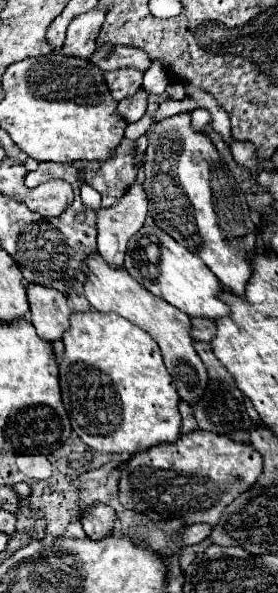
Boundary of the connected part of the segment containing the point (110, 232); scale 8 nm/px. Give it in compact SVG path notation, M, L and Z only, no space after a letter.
M131 184L129 192L107 210L97 210L97 252L113 266L123 266L127 242L139 232L147 218L147 196L141 184Z

